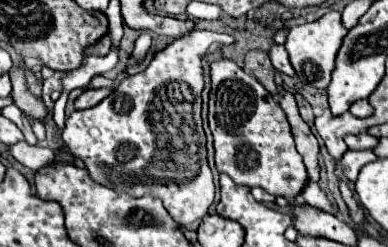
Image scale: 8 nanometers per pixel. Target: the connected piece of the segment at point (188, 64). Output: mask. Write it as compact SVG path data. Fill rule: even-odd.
M200 30L198 36L190 32L174 40L150 60L144 72L126 76L98 106L74 110L66 118L66 126L62 130L62 140L70 148L72 156L84 160L92 180L136 198L144 194L160 198L164 208L180 226L202 220L214 202L214 182L206 162L206 136L200 118L200 94L204 88L200 58L210 46L206 36L208 34Z

